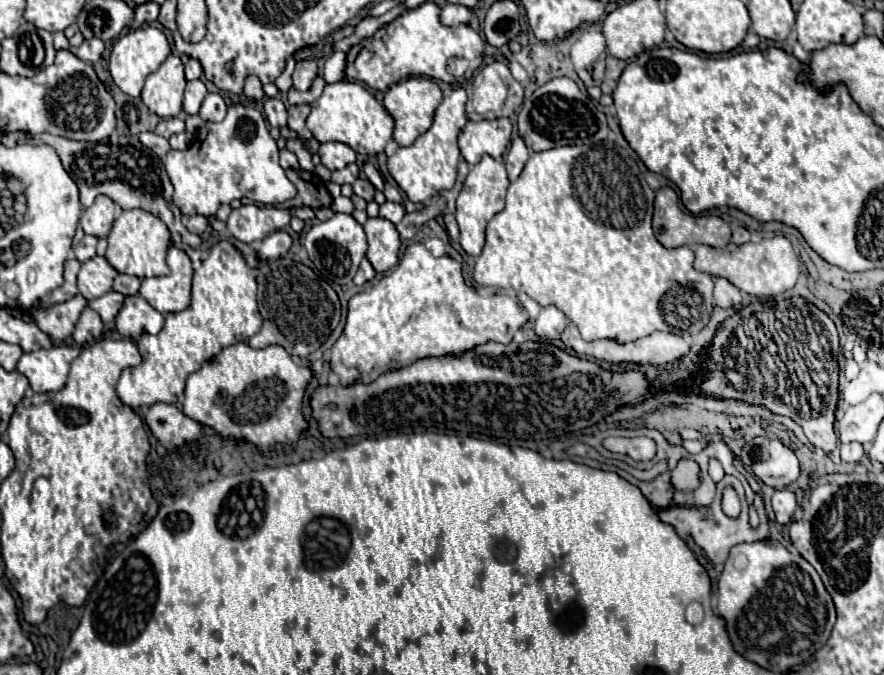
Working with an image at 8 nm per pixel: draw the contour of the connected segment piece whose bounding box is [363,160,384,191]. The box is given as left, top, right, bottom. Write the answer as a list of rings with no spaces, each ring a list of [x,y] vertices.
[[[365,160],[365,162],[363,163],[363,171],[366,174],[368,180],[370,180],[370,182],[372,182],[373,186],[377,190],[379,190],[379,191],[384,190],[384,179],[383,179],[381,173],[368,160]]]

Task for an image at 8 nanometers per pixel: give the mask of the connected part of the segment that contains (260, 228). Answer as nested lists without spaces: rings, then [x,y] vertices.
[[[250,204],[232,210],[226,224],[234,238],[252,244],[276,230],[286,230],[290,226],[290,218],[292,214],[286,208],[260,208]]]

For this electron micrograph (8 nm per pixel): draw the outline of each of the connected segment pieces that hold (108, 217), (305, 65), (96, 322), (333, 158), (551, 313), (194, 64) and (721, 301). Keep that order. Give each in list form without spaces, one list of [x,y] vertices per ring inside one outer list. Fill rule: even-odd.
[[[98,196],[96,202],[86,208],[84,216],[80,218],[80,224],[86,234],[90,236],[106,236],[114,222],[114,208],[116,204],[108,196]]]
[[[298,62],[296,70],[292,74],[294,88],[300,90],[300,92],[308,92],[312,88],[312,82],[314,82],[316,76],[318,76],[316,62]]]
[[[84,308],[76,328],[74,328],[74,334],[72,338],[76,340],[76,344],[86,344],[86,342],[92,342],[92,340],[98,340],[104,332],[104,322],[100,318],[100,314],[96,314],[96,310],[92,308]]]
[[[326,142],[320,146],[318,154],[322,158],[322,164],[328,170],[340,170],[340,168],[356,162],[356,152],[342,142]]]
[[[546,306],[536,318],[534,332],[542,340],[558,340],[560,334],[564,332],[564,326],[566,326],[566,316],[556,306]]]
[[[190,58],[190,60],[186,62],[184,70],[186,70],[186,80],[198,80],[198,78],[202,76],[202,66],[200,66],[200,62],[194,60],[194,58]]]
[[[716,278],[714,304],[720,308],[740,308],[742,306],[742,292],[736,286],[732,286],[726,278]]]

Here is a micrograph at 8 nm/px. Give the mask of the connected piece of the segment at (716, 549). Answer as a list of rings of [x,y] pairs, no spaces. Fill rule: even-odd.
[[[716,494],[716,500],[712,504],[712,508],[704,510],[704,508],[694,508],[694,510],[686,510],[686,508],[668,508],[662,510],[658,516],[662,522],[674,526],[674,530],[678,532],[678,536],[684,540],[684,536],[692,536],[692,540],[706,552],[708,560],[712,564],[724,564],[728,558],[728,550],[740,542],[748,542],[748,530],[746,530],[746,522],[748,518],[728,518],[722,512],[722,494]]]

